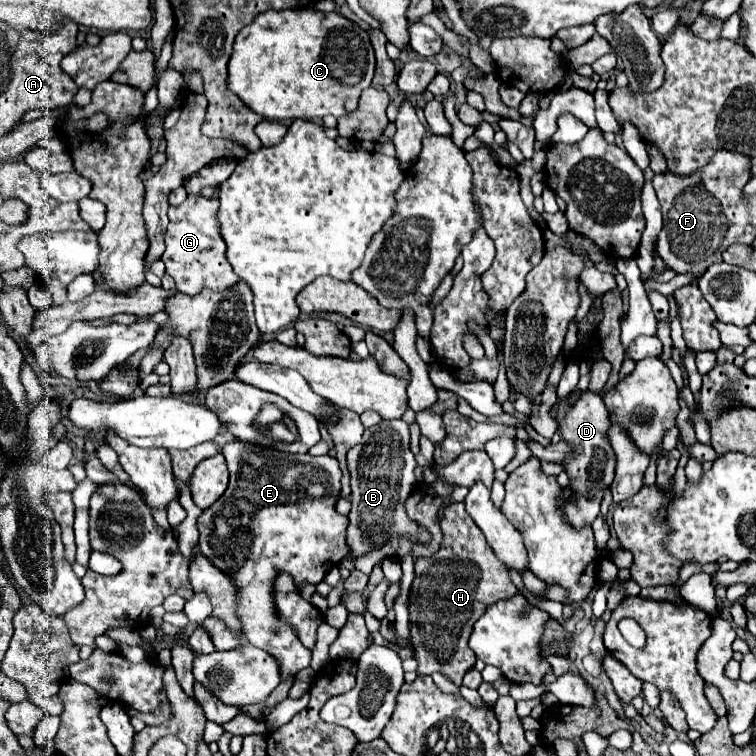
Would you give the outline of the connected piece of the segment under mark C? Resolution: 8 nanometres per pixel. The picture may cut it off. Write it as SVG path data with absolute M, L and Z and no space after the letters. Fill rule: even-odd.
M286 9L286 11L264 11L260 15L254 17L254 21L244 27L234 41L234 53L228 61L228 89L240 97L240 101L252 109L254 113L262 115L268 121L292 121L292 119L314 119L314 117L324 117L324 115L334 115L334 117L342 117L352 113L358 107L358 99L360 93L364 89L370 87L372 77L374 77L374 49L370 43L370 35L358 27L354 21L346 19L344 15L332 11L332 13L322 13L322 11L314 11L314 9Z

